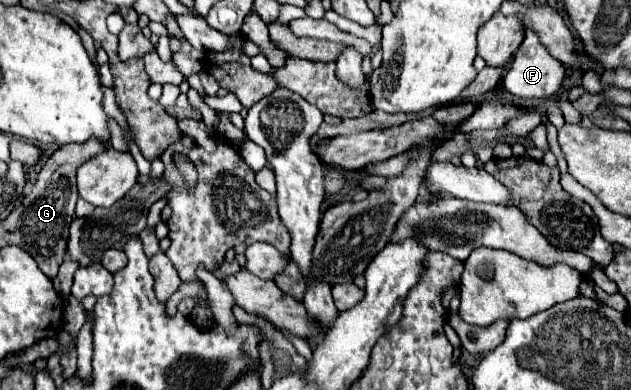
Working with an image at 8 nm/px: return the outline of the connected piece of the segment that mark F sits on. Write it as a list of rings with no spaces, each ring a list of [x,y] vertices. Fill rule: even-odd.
[[[530,29],[526,31],[526,37],[520,45],[520,49],[514,55],[512,67],[504,77],[504,89],[510,95],[516,97],[526,97],[526,99],[540,99],[540,97],[552,97],[556,95],[556,91],[560,89],[564,79],[564,67],[560,61],[556,61],[548,49],[544,49],[544,45],[540,43],[540,39],[536,37],[536,33],[532,33]]]

